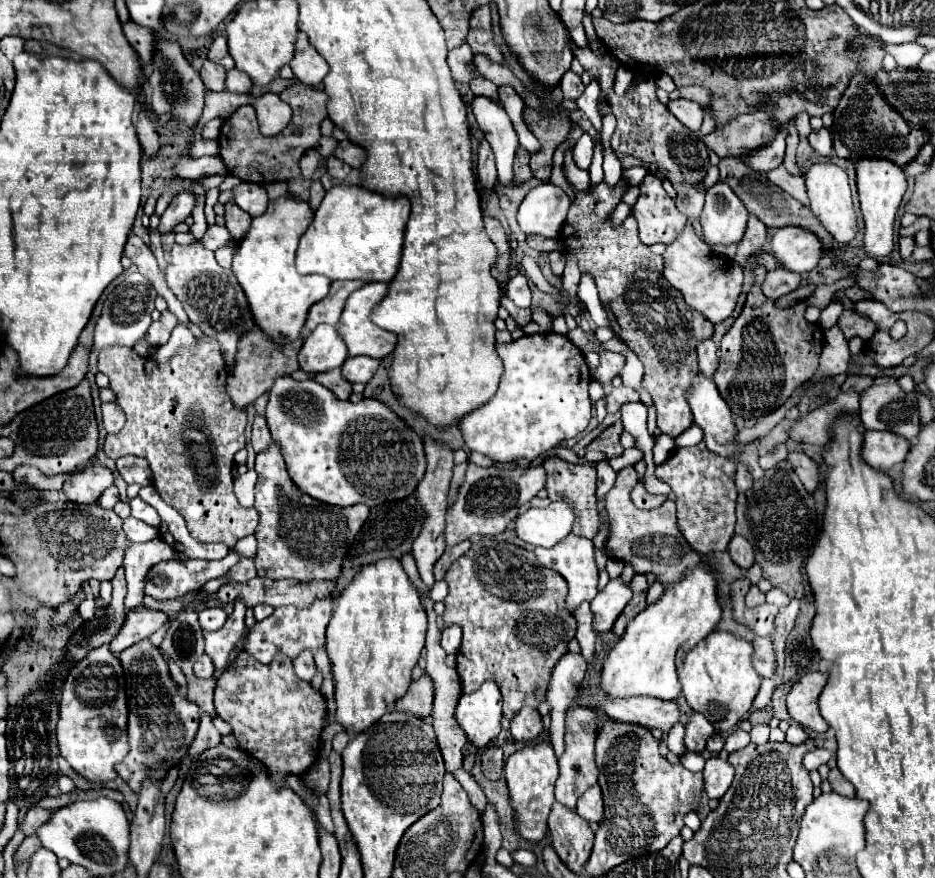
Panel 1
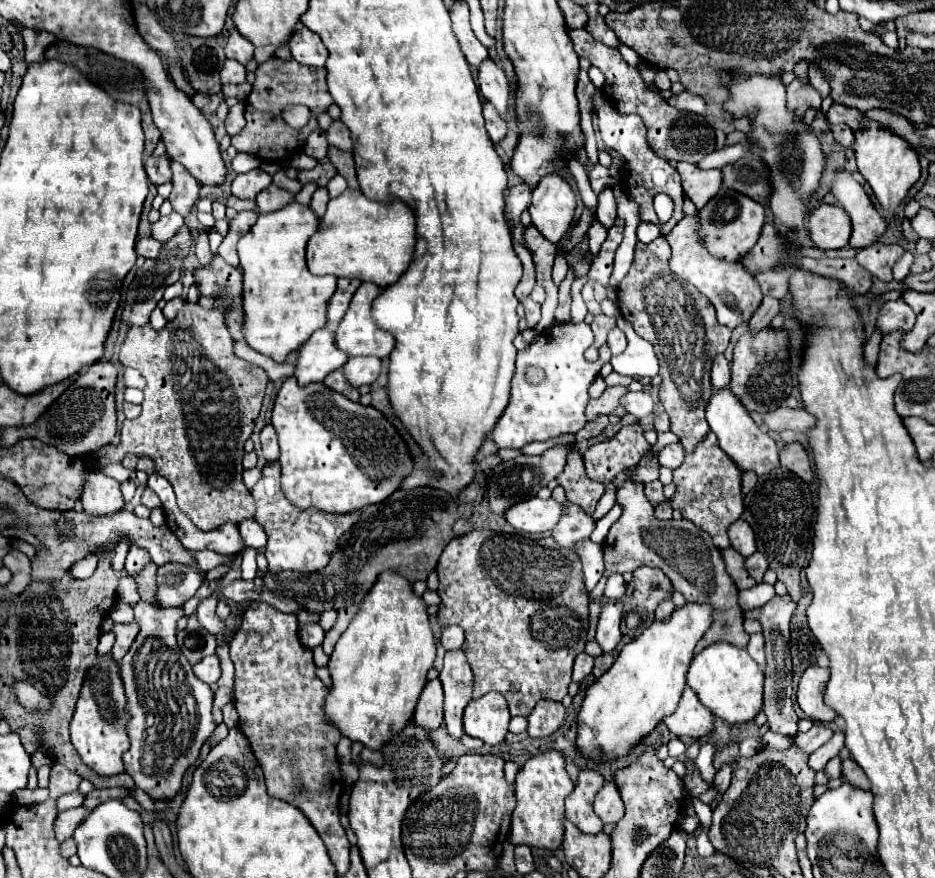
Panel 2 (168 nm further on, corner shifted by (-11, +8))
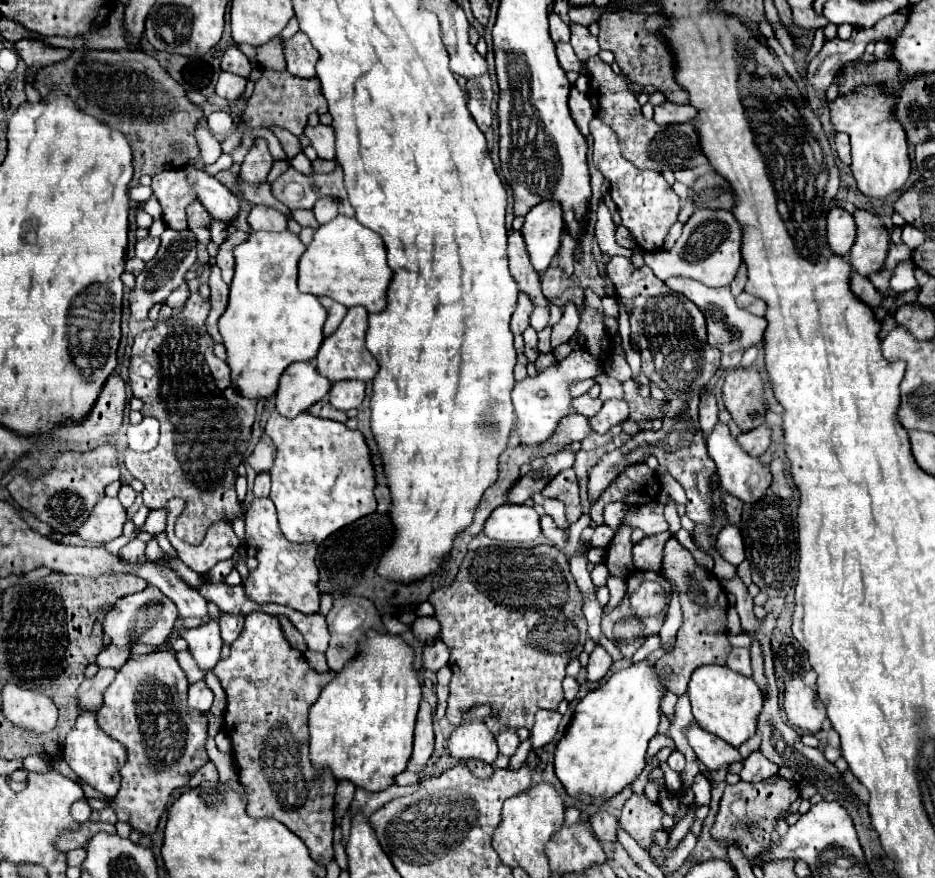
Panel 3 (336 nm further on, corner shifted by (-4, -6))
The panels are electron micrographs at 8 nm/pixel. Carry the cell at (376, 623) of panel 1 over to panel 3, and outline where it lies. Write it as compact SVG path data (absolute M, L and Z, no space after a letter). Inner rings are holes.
M369 630L357 644L357 654L321 690L319 700L309 710L309 746L315 768L331 768L337 780L351 780L355 786L377 792L393 784L393 776L403 772L411 758L413 728L421 702L421 684L413 666L415 650L403 636Z

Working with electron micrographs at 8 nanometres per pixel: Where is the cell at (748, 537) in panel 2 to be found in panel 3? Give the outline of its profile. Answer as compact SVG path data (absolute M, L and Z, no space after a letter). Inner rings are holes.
M727 524L719 536L717 536L717 550L719 554L731 562L733 566L739 566L745 560L745 550L743 550L743 538L737 526Z

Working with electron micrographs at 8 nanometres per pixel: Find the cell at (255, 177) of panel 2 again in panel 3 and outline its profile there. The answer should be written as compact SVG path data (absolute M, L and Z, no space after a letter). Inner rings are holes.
M257 138L255 146L249 150L249 156L245 156L241 164L241 182L245 184L265 182L271 166L273 166L273 158L267 150L267 142L263 138Z

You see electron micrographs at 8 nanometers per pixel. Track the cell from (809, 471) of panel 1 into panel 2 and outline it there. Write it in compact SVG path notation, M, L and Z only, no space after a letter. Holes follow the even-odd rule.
M794 442L788 444L780 450L780 466L794 472L798 478L802 478L804 482L812 482L812 468L810 468L810 460L806 450L802 448L802 444Z

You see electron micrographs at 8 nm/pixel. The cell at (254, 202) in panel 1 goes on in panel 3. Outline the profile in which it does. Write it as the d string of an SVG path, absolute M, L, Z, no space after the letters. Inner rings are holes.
M253 206L247 220L253 230L281 232L287 228L287 216L277 208L269 208L269 206Z

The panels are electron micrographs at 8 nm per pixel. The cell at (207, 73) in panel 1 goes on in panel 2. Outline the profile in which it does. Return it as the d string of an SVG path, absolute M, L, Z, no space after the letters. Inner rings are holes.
M226 60L220 70L220 76L222 76L222 84L226 84L226 82L242 84L246 80L246 68L236 60Z

